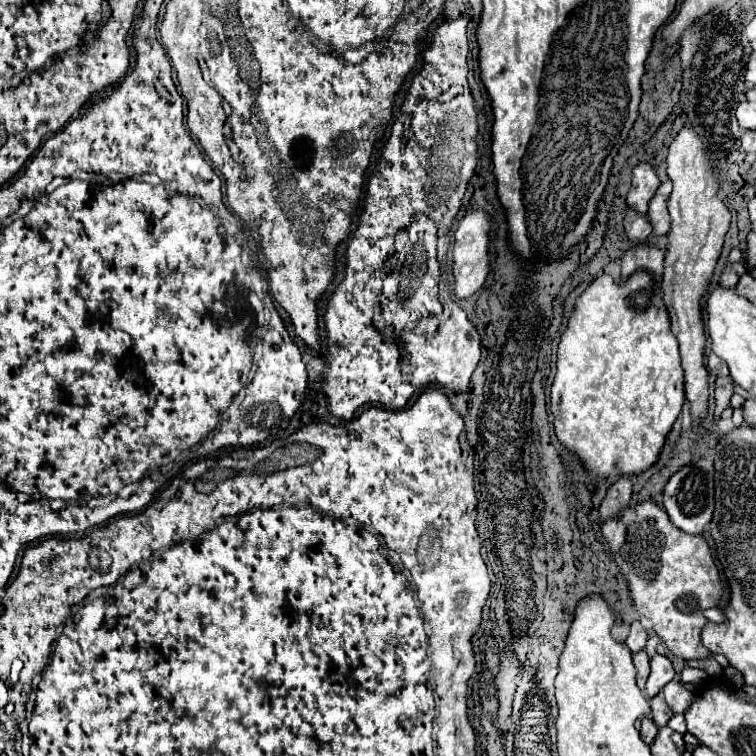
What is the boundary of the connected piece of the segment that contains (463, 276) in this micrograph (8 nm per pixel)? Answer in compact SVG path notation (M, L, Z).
M470 212L466 214L456 230L454 230L454 244L452 244L452 274L454 274L454 296L456 298L468 298L472 296L484 282L490 270L488 262L488 228L490 218L486 212Z

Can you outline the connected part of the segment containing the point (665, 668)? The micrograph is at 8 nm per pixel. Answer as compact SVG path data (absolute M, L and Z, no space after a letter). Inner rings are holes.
M662 654L652 656L650 658L650 676L646 682L646 696L652 698L654 694L658 694L672 678L674 678L672 662Z

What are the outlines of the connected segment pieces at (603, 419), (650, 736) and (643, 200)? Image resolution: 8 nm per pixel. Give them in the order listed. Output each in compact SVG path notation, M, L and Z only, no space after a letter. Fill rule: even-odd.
M636 270L628 280L620 280L620 282L612 280L612 276L608 276L608 274L596 278L584 290L584 294L576 300L576 308L568 320L568 328L564 330L562 340L558 344L556 366L558 366L558 370L556 370L556 376L552 382L550 400L552 400L554 428L556 428L558 440L580 456L580 460L584 462L584 466L590 470L592 476L608 476L610 480L614 480L614 478L618 478L618 474L640 474L640 472L648 470L658 460L660 450L666 440L666 434L670 432L674 420L678 418L678 414L682 410L682 402L684 402L684 370L680 366L678 340L670 330L670 316L668 316L668 310L662 300L660 280L654 278L654 274L650 274L648 270Z
M642 718L642 728L640 728L640 736L642 736L642 740L644 740L646 744L648 744L650 740L654 740L656 732L658 732L658 726L654 724L654 720L650 720L650 718Z
M638 164L634 168L634 178L632 178L632 188L628 192L628 206L636 208L640 214L648 210L648 202L652 200L654 192L658 190L660 180L650 164Z

